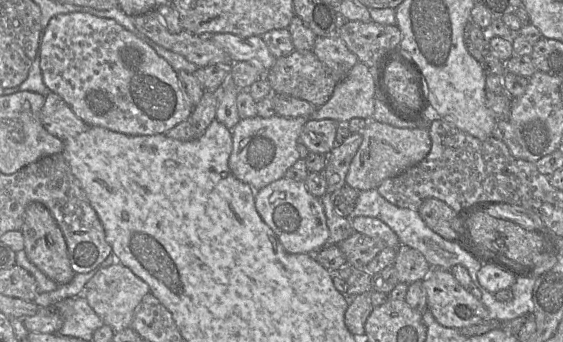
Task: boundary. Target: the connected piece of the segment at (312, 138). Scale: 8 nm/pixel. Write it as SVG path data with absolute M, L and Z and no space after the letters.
M309 119L303 126L299 142L303 143L309 152L328 155L335 147L335 135L339 122L332 119Z

